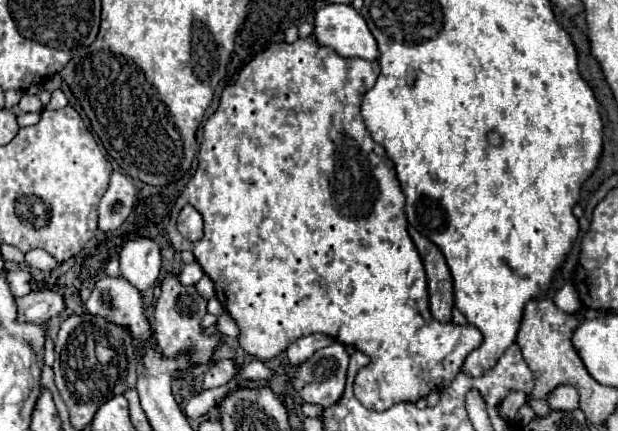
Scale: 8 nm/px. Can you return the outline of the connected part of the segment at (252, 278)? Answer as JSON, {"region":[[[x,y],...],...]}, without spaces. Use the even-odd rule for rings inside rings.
{"region":[[[310,36],[304,40],[296,40],[294,44],[286,44],[286,42],[272,44],[270,48],[254,56],[242,68],[236,84],[224,88],[218,110],[206,120],[200,150],[196,154],[198,158],[196,172],[192,180],[184,186],[182,196],[176,200],[176,206],[172,208],[170,224],[166,230],[174,250],[178,252],[190,250],[196,262],[202,266],[204,274],[214,282],[216,298],[220,300],[220,304],[224,304],[232,320],[238,324],[240,328],[238,340],[248,354],[260,360],[270,360],[280,352],[284,352],[288,344],[300,336],[314,334],[314,332],[332,336],[334,340],[354,346],[356,350],[364,352],[370,358],[370,364],[362,368],[356,376],[354,394],[360,400],[360,404],[364,404],[366,408],[382,412],[392,408],[398,402],[416,402],[418,398],[428,396],[428,392],[436,386],[440,390],[442,386],[448,386],[452,378],[460,372],[466,356],[482,344],[482,332],[472,324],[466,324],[466,326],[458,326],[452,322],[442,324],[434,320],[428,310],[426,274],[424,274],[422,260],[416,252],[416,246],[412,244],[412,238],[408,236],[408,230],[406,230],[408,222],[404,214],[404,194],[402,194],[400,182],[396,180],[394,164],[386,156],[384,148],[370,138],[360,116],[362,98],[376,84],[378,74],[380,74],[378,60],[368,62],[362,58],[340,58],[334,50],[318,46],[316,40]],[[186,204],[192,204],[204,216],[204,238],[200,242],[190,242],[176,230],[176,218]]]}

